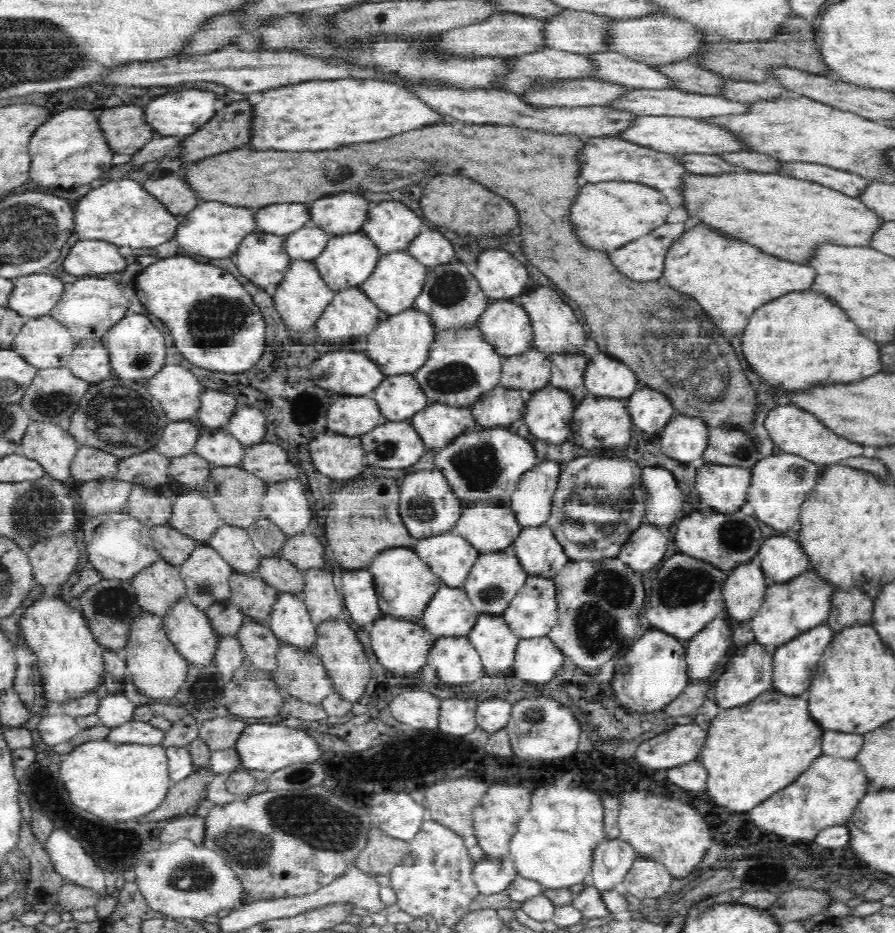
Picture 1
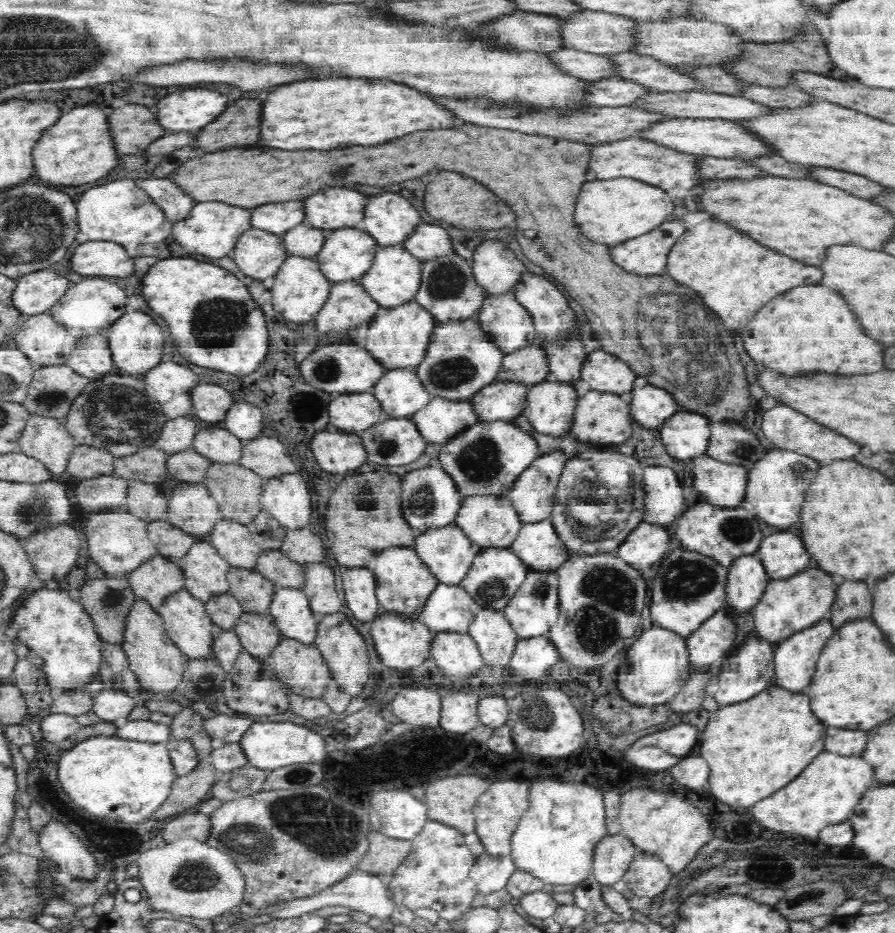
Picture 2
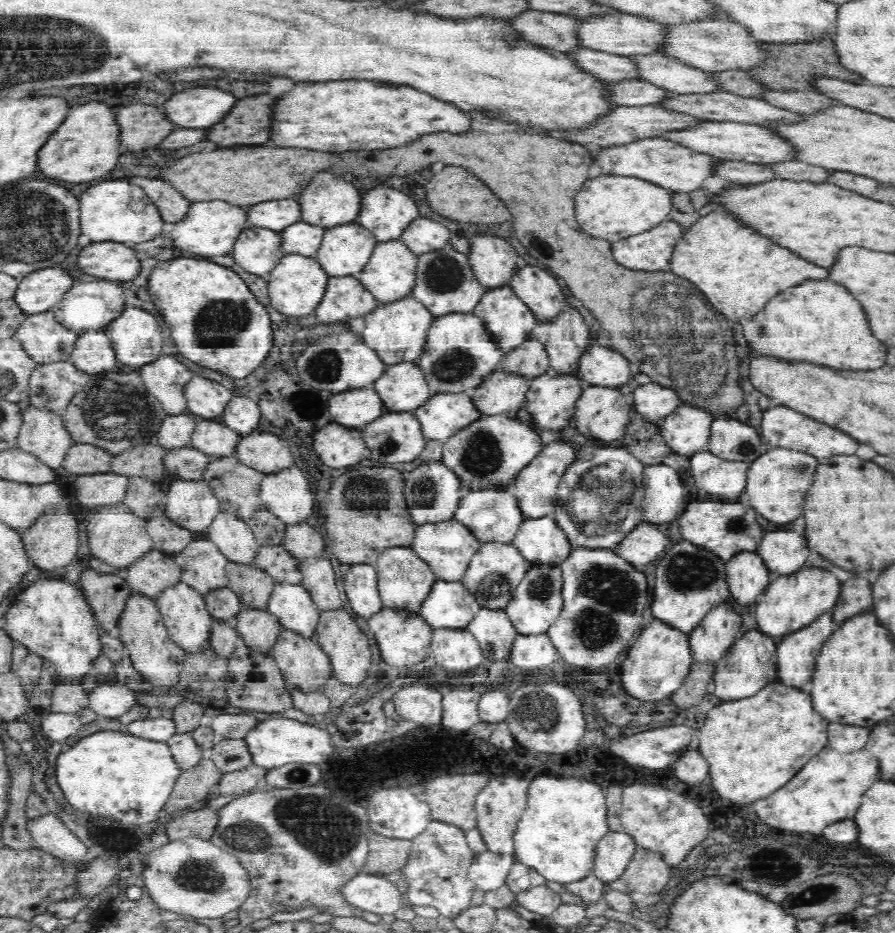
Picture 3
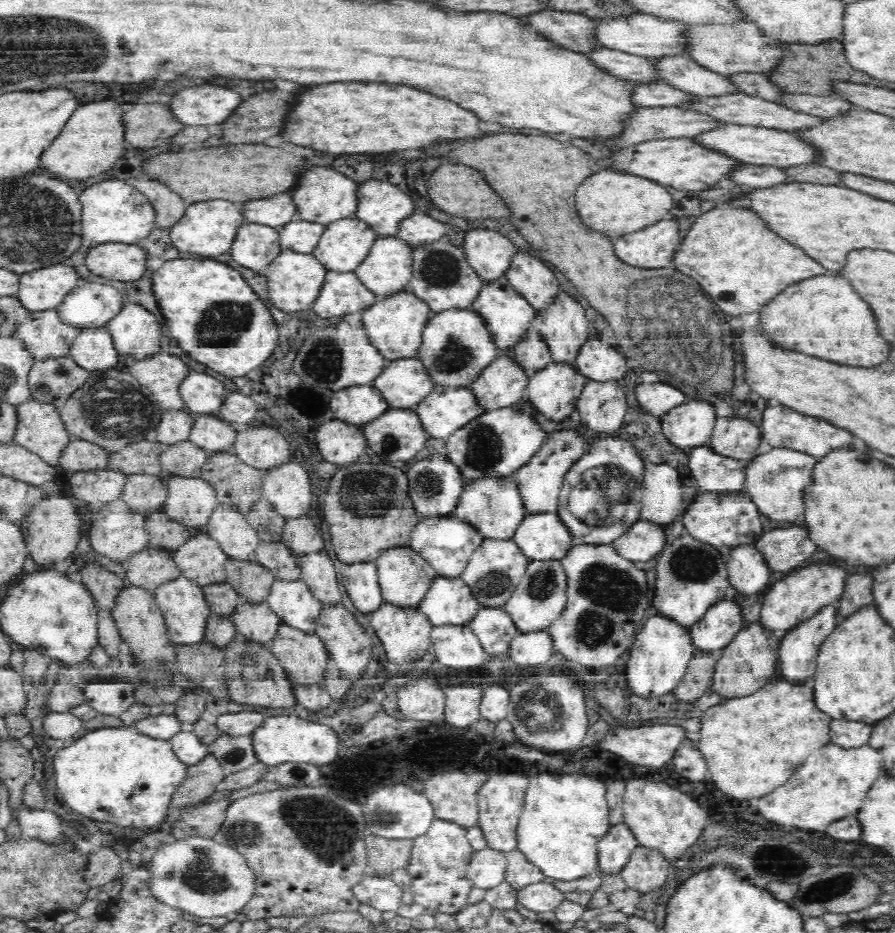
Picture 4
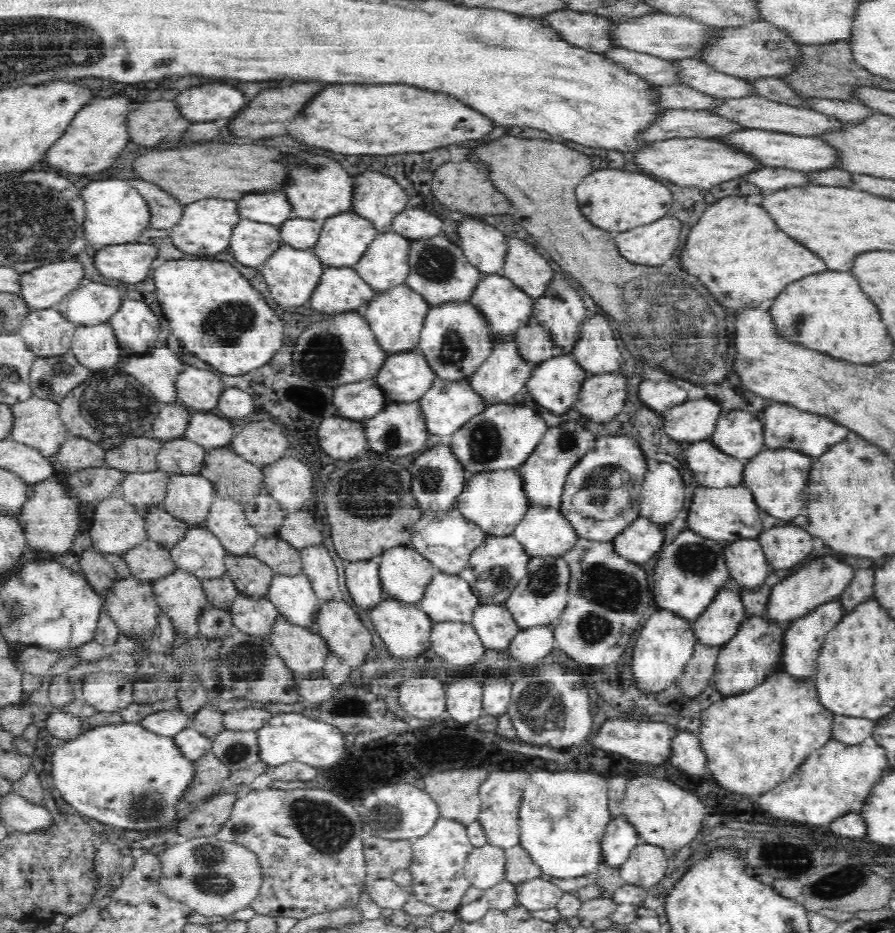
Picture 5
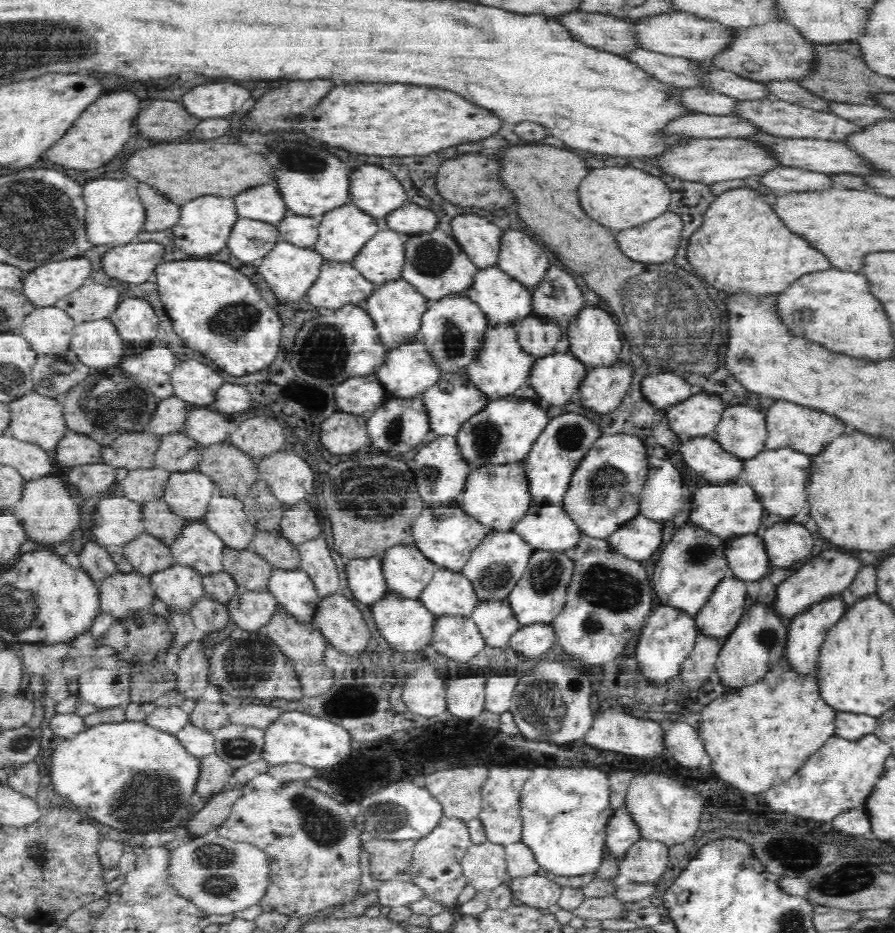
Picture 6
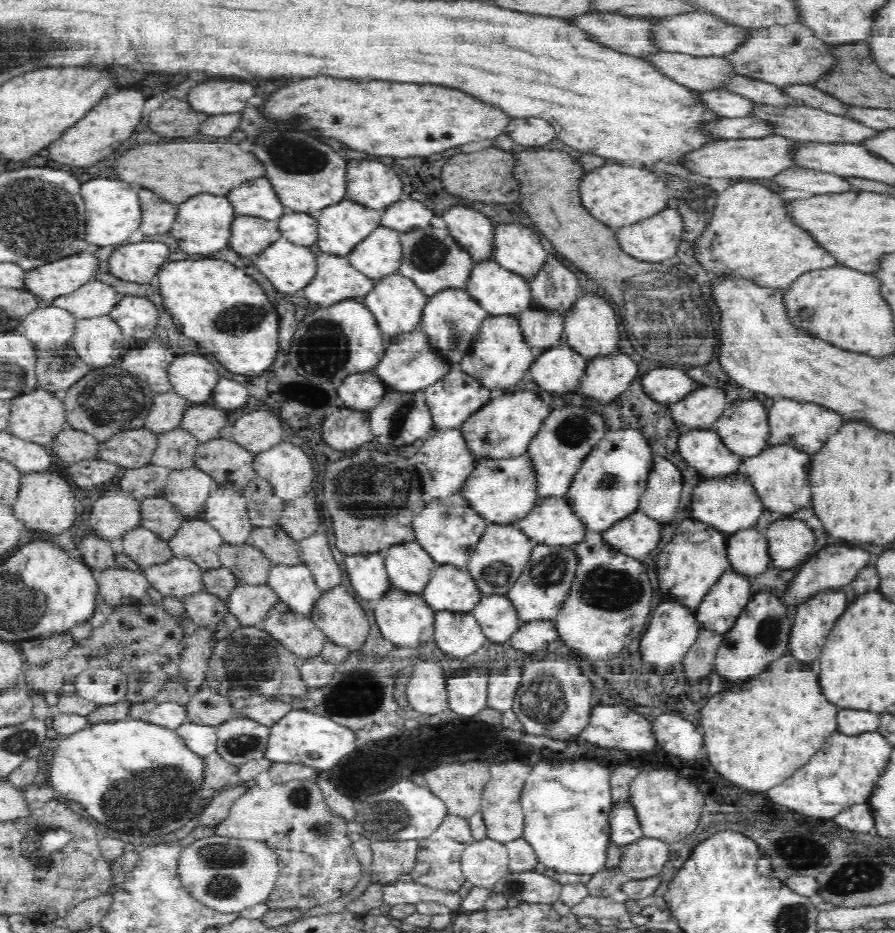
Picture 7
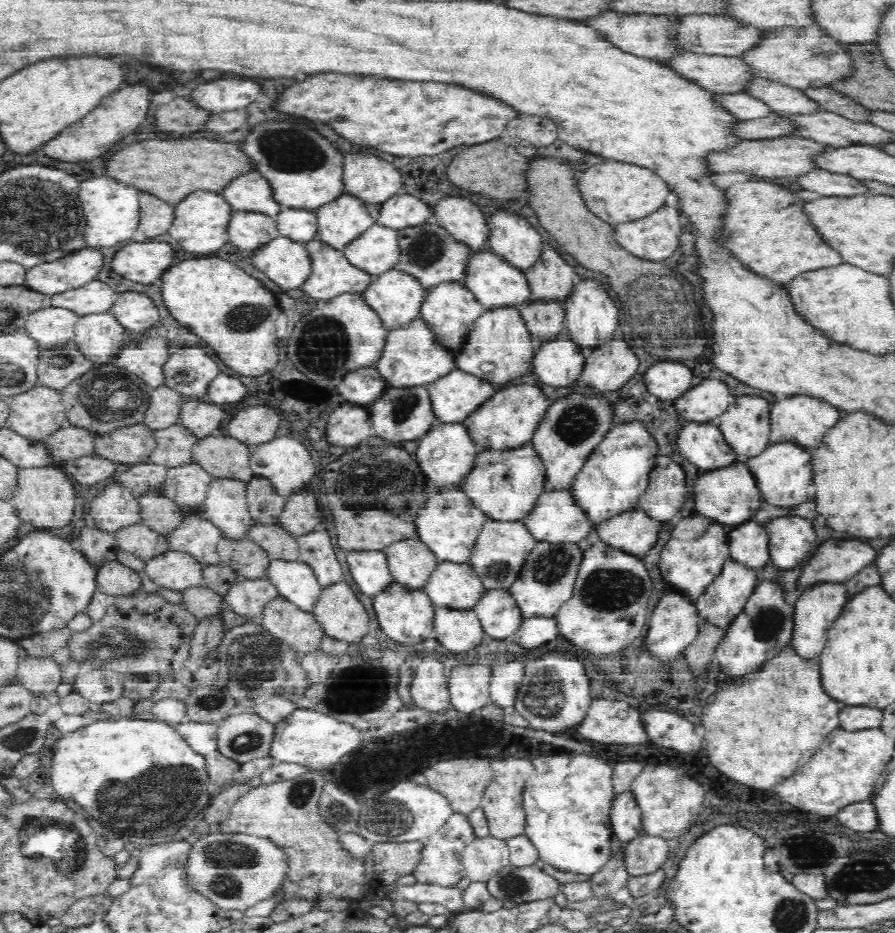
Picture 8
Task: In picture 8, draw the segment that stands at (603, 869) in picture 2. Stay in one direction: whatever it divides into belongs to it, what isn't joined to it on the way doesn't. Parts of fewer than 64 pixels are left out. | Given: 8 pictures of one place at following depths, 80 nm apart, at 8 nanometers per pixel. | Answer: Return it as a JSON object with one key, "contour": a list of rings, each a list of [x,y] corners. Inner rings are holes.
{"contour":[[[632,791],[616,796],[611,809],[612,831],[621,841],[631,841],[637,837],[642,827],[643,811],[638,806]]]}

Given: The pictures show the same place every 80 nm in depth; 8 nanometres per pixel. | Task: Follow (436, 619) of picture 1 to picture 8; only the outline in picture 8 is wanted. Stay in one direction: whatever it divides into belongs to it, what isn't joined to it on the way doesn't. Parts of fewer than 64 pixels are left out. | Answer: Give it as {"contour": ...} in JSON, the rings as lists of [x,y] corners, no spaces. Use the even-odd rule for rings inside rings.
{"contour":[[[438,562],[424,589],[435,606],[473,608],[487,591],[475,566],[468,562]]]}

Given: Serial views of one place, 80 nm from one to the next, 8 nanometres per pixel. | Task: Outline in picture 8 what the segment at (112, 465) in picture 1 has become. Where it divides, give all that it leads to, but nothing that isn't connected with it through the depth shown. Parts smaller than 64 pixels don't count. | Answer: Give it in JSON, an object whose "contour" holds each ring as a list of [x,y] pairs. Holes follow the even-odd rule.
{"contour":[[[69,423],[61,425],[43,441],[50,455],[62,460],[93,454],[95,452],[93,442],[93,433]]]}

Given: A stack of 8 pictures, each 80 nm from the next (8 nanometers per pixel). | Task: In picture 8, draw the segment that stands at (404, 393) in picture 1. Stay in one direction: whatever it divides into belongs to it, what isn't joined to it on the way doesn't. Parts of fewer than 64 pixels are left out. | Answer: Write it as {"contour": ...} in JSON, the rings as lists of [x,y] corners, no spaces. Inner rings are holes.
{"contour":[[[418,316],[404,327],[389,330],[382,355],[374,365],[389,387],[428,386],[457,368],[456,357],[448,347],[444,347],[442,339],[428,323]]]}

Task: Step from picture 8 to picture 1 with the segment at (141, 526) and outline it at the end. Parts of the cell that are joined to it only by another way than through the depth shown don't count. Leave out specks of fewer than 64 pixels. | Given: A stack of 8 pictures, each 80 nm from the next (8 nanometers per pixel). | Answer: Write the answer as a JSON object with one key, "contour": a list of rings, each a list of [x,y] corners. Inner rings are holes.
{"contour":[[[162,558],[149,563],[129,580],[141,608],[160,617],[165,616],[174,599],[186,595],[180,565]]]}

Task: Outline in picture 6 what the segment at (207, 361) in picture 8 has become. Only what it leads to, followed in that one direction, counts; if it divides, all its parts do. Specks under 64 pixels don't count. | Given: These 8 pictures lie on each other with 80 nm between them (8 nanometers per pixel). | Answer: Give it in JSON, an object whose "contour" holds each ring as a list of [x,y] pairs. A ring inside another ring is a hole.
{"contour":[[[202,358],[176,360],[174,370],[170,372],[173,395],[189,402],[191,406],[211,406],[216,390],[222,384],[222,376],[198,360]]]}

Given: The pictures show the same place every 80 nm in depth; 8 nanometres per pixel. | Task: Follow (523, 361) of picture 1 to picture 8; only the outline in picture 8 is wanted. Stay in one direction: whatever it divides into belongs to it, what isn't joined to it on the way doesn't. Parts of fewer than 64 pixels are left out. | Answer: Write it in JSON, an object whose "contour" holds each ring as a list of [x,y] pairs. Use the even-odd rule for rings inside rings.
{"contour":[[[528,298],[518,307],[532,333],[535,350],[565,327],[565,310],[562,301],[555,298]]]}

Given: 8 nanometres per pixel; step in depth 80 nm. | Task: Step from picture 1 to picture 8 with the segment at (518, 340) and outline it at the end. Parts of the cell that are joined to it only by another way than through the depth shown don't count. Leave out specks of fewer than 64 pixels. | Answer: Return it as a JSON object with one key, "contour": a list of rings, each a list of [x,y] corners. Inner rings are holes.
{"contour":[[[487,246],[482,250],[476,250],[476,252],[472,251],[468,256],[462,283],[475,294],[477,301],[485,309],[492,309],[492,306],[504,306],[504,304],[519,305],[531,296],[529,282],[523,269],[514,266],[508,262],[507,258],[496,254]]]}

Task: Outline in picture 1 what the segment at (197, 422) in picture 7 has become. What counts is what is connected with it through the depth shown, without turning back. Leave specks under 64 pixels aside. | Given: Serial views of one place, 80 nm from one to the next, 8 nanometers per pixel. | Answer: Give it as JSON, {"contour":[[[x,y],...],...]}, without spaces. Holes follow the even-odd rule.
{"contour":[[[224,430],[202,431],[192,448],[214,466],[239,465],[244,458],[245,445]]]}

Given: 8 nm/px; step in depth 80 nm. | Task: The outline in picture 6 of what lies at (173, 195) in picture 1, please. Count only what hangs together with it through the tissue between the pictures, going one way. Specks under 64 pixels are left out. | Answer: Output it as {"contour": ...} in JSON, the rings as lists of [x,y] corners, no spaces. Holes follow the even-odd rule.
{"contour":[[[135,183],[137,193],[144,207],[145,233],[157,233],[176,226],[180,216],[180,205],[170,202],[164,195],[142,183]]]}

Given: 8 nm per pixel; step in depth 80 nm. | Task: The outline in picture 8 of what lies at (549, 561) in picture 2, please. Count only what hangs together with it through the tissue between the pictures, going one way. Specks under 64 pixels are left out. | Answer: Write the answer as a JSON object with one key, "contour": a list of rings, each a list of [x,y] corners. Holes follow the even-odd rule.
{"contour":[[[571,487],[564,490],[545,490],[538,497],[534,510],[525,516],[526,526],[537,540],[578,542],[593,532],[594,524],[576,500]]]}

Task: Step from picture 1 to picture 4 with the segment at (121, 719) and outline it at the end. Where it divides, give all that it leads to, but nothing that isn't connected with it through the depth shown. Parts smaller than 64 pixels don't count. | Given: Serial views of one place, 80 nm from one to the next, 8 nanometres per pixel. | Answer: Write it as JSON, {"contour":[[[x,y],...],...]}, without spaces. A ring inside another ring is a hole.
{"contour":[[[100,676],[86,682],[82,690],[84,702],[102,714],[119,717],[122,712],[132,706],[134,685],[124,682],[119,676]]]}

